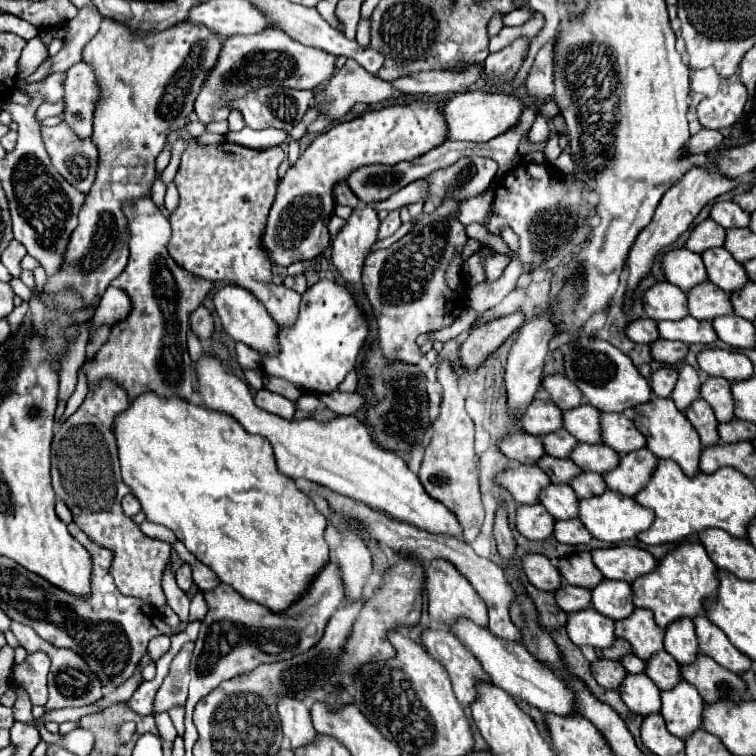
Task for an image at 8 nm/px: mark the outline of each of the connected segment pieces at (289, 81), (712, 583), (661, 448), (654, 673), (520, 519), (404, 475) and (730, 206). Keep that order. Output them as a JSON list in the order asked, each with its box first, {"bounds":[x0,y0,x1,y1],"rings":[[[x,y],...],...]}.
[{"bounds":[196,29,336,123],"rings":[[[266,29],[262,35],[234,35],[224,39],[224,47],[218,59],[218,65],[206,79],[202,93],[196,101],[196,115],[202,123],[224,121],[230,111],[220,107],[222,101],[234,97],[244,97],[250,87],[256,89],[262,85],[284,85],[290,89],[316,89],[320,83],[330,79],[336,69],[336,57],[322,53],[314,47],[304,47],[302,43],[290,39],[280,29]]]},{"bounds":[632,541,718,629],"rings":[[[698,541],[680,543],[674,551],[666,553],[658,561],[658,567],[654,571],[638,577],[632,583],[634,605],[650,609],[654,613],[654,621],[662,629],[676,619],[682,619],[682,617],[694,619],[696,615],[704,613],[704,601],[712,597],[716,589],[718,589],[716,567]]]},{"bounds":[634,399,702,477],"rings":[[[650,399],[644,405],[636,405],[634,411],[636,411],[634,425],[646,437],[646,449],[650,449],[660,459],[676,461],[682,467],[682,471],[690,477],[698,473],[702,443],[698,441],[698,433],[694,433],[694,427],[690,425],[690,421],[686,421],[684,413],[678,411],[672,399]]]},{"bounds":[644,651,682,689],"rings":[[[666,651],[654,653],[646,661],[646,671],[644,673],[658,685],[658,689],[670,689],[682,679],[682,675],[678,673],[678,663]]]},{"bounds":[516,505,554,539],"rings":[[[520,505],[516,509],[516,529],[526,539],[548,539],[554,531],[554,517],[542,505]]]},{"bounds":[196,355,462,539],"rings":[[[202,355],[196,365],[198,391],[204,403],[220,413],[230,413],[244,431],[264,437],[276,455],[278,469],[292,477],[304,477],[312,483],[328,487],[334,493],[360,501],[376,511],[384,511],[398,521],[406,521],[430,533],[444,533],[462,539],[458,519],[430,495],[426,495],[418,477],[406,467],[404,459],[392,451],[382,449],[370,435],[370,429],[356,417],[336,417],[324,425],[314,419],[280,419],[278,415],[264,413],[254,405],[250,389],[216,357]]]},{"bounds":[710,201,748,229],"rings":[[[716,201],[710,209],[710,219],[724,229],[748,225],[748,213],[734,205],[734,201]]]}]

